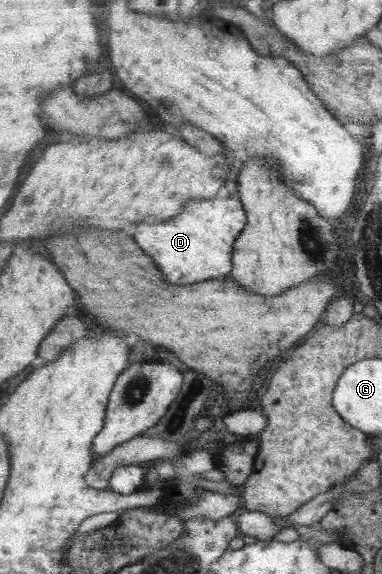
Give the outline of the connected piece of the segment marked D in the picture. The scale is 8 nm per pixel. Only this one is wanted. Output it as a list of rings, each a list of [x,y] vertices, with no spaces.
[[[240,198],[189,200],[185,211],[166,222],[139,222],[132,234],[150,258],[168,276],[169,284],[194,284],[223,280],[233,271],[235,242],[247,225],[247,211]]]

